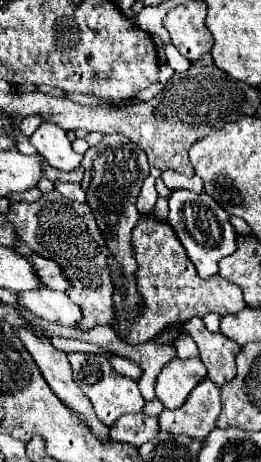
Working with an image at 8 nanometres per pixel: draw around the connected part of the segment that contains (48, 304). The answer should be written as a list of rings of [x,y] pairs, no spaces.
[[[38,288],[38,290],[26,290],[16,294],[18,304],[22,308],[28,308],[34,316],[62,324],[62,326],[76,326],[80,320],[80,308],[70,302],[66,292],[56,292],[48,288]]]

